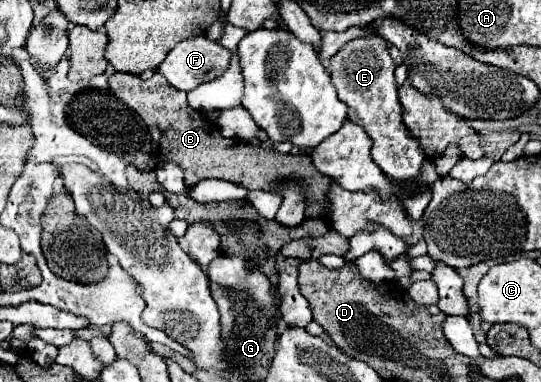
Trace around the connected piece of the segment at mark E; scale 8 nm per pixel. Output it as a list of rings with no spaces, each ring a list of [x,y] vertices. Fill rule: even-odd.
[[[358,37],[356,41],[348,41],[348,45],[344,45],[344,49],[340,49],[340,53],[336,53],[334,57],[330,57],[328,61],[328,73],[332,77],[334,87],[338,89],[338,97],[342,103],[348,105],[348,119],[356,125],[360,125],[368,137],[372,139],[372,159],[374,163],[386,173],[386,177],[390,177],[390,181],[398,181],[398,183],[412,183],[420,179],[420,169],[424,163],[424,151],[420,147],[420,143],[408,135],[404,121],[402,121],[402,105],[398,101],[398,85],[396,81],[388,75],[394,75],[394,59],[388,53],[388,43],[382,37]]]

